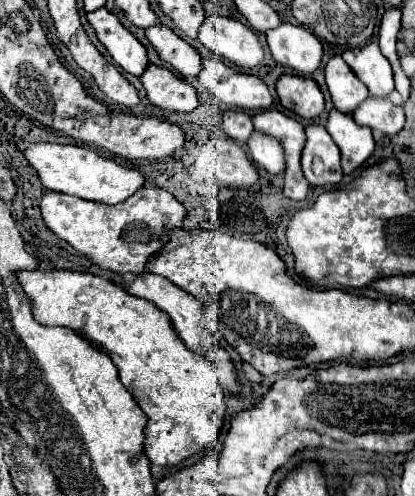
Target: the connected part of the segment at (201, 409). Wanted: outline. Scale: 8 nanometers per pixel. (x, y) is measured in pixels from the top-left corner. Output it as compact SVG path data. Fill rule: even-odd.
M36 269L16 271L16 277L32 303L38 323L68 327L110 355L122 385L148 417L142 453L152 465L174 467L216 439L226 419L226 403L216 383L216 367L206 357L186 349L164 311L92 273Z

